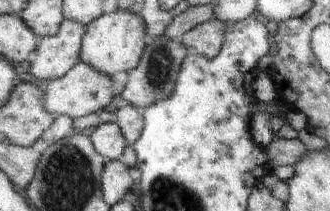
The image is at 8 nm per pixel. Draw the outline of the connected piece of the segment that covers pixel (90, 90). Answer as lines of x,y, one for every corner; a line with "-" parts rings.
80,60
77,64
59,80
48,81
44,87
45,94
45,110
54,117
69,116
69,118
79,118
93,112
98,113
101,108
105,108
113,96
113,80
103,74
93,70
91,66
83,64

